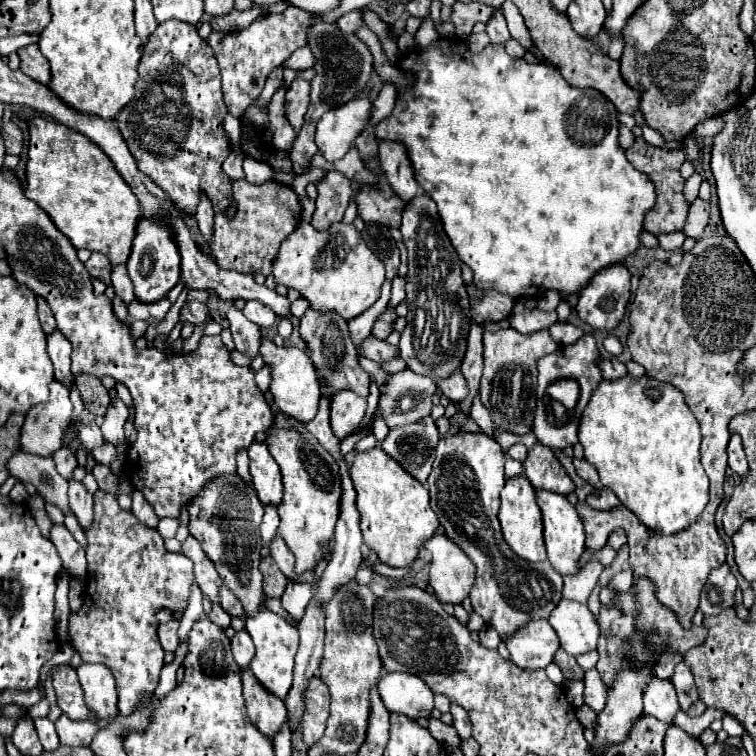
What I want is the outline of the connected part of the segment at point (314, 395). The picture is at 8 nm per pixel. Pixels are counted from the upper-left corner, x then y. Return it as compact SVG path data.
M271 339L261 341L259 353L263 355L265 363L271 365L273 369L269 391L273 393L275 405L285 415L293 415L295 419L305 423L311 421L317 415L317 405L319 405L319 379L309 355L297 347L277 347Z

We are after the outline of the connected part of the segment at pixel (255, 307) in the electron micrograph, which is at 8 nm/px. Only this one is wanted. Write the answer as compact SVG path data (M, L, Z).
M247 301L243 313L245 313L245 317L249 321L253 321L255 325L259 325L261 329L267 329L267 327L271 327L277 321L277 315L269 307L265 307L263 303L259 303L259 301Z

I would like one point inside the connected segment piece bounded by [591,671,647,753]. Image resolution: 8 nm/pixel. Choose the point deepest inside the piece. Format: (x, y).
(624, 706)

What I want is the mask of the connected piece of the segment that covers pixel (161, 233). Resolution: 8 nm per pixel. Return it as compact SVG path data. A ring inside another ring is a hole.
M161 215L161 217L141 217L137 223L137 233L133 239L133 249L131 257L127 261L127 271L129 277L135 285L135 297L143 303L153 303L165 297L181 277L181 255L179 255L179 245L175 241L173 225L171 221Z

